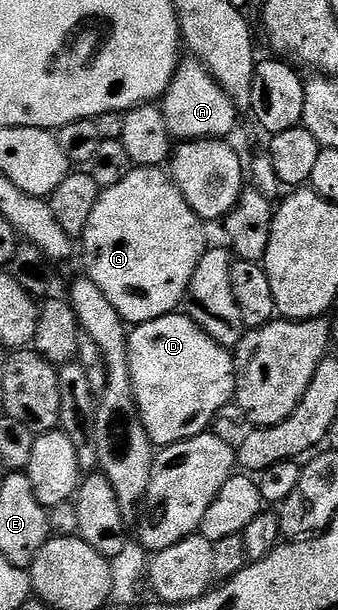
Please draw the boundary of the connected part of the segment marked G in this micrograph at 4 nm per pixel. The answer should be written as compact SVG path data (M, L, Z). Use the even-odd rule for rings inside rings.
M133 166L132 171L118 181L118 185L101 190L94 213L90 213L90 221L86 221L82 242L84 263L88 266L87 278L92 279L102 293L106 293L106 301L118 309L125 324L135 325L171 315L183 304L190 277L194 277L194 269L198 269L198 261L206 250L204 227L205 220L198 218L194 209L186 205L167 170Z

